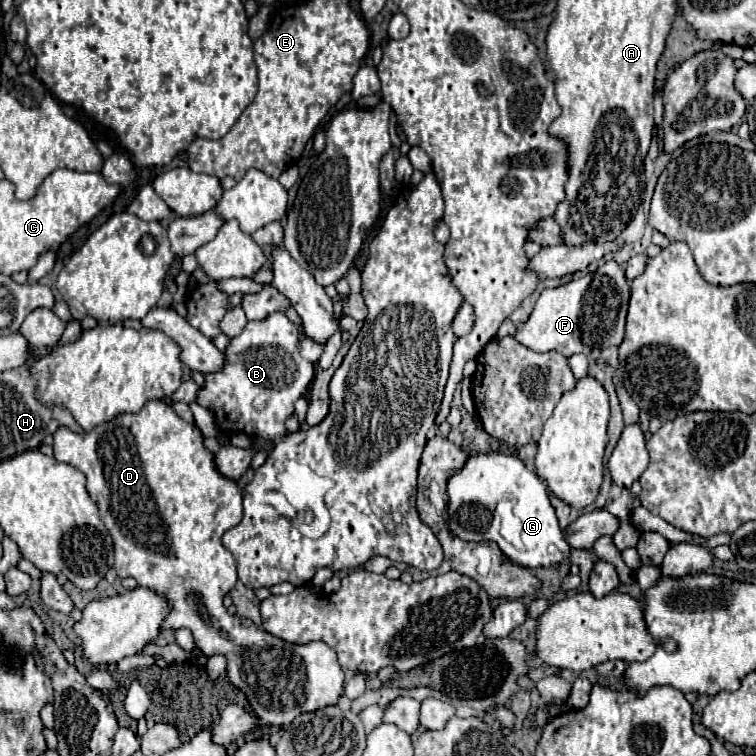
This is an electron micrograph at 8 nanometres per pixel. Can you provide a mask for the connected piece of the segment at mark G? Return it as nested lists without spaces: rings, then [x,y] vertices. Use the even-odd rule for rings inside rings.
[[[499,451],[469,455],[465,465],[447,479],[447,495],[447,525],[455,537],[475,543],[493,541],[505,557],[529,569],[559,565],[569,559],[569,545],[549,503],[547,487],[519,457]],[[499,503],[515,503],[513,515],[507,519],[507,537],[501,533],[503,517],[497,511]]]

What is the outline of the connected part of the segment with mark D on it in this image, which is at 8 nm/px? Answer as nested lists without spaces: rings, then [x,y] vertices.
[[[147,401],[141,409],[141,413],[137,415],[129,415],[129,413],[123,413],[123,415],[117,415],[115,419],[111,421],[105,421],[97,427],[93,427],[91,431],[85,431],[85,433],[75,433],[71,431],[69,427],[61,425],[55,433],[53,433],[53,451],[55,451],[55,459],[57,461],[65,461],[65,463],[71,463],[73,467],[77,467],[79,471],[85,473],[87,477],[87,491],[91,495],[91,499],[97,503],[99,507],[99,513],[101,513],[101,519],[107,527],[107,531],[111,533],[113,537],[113,547],[115,547],[115,571],[117,575],[123,579],[123,577],[133,577],[141,587],[149,587],[149,589],[155,589],[157,593],[169,597],[173,601],[173,611],[169,613],[163,629],[181,629],[181,627],[187,627],[193,637],[195,637],[195,643],[197,647],[209,657],[209,655],[215,655],[215,653],[223,653],[227,655],[227,677],[229,681],[239,687],[253,711],[257,713],[257,717],[261,719],[263,725],[271,725],[271,727],[285,727],[289,725],[297,715],[301,713],[313,713],[313,711],[319,711],[323,707],[329,707],[329,705],[337,705],[339,697],[343,695],[343,669],[341,665],[337,663],[337,653],[325,645],[323,641],[317,641],[317,643],[305,643],[305,645],[295,645],[295,643],[287,643],[279,637],[273,637],[269,633],[265,633],[263,629],[259,629],[257,625],[253,625],[249,619],[237,619],[233,615],[229,615],[223,607],[223,597],[227,595],[227,589],[233,589],[235,583],[237,583],[237,561],[235,557],[231,555],[229,549],[223,547],[221,543],[221,537],[227,529],[235,527],[241,517],[243,517],[243,505],[241,505],[241,489],[237,485],[237,481],[233,479],[227,479],[219,473],[217,465],[215,465],[215,453],[209,451],[205,445],[203,445],[203,433],[199,431],[199,427],[195,423],[187,423],[183,421],[173,409],[171,405],[163,403],[163,401]]]

